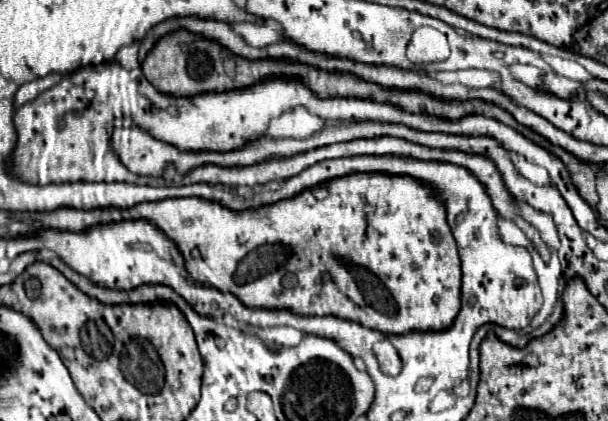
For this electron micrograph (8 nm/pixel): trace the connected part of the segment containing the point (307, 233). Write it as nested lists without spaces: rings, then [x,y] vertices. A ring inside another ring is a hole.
[[[350,173],[350,175],[344,175],[344,177],[334,177],[334,179],[328,181],[328,189],[330,189],[330,195],[326,199],[316,199],[312,193],[298,193],[294,197],[288,197],[288,199],[282,199],[282,201],[276,201],[276,203],[270,203],[270,205],[262,205],[258,209],[244,209],[244,211],[232,211],[218,201],[208,201],[208,199],[202,199],[202,197],[174,197],[174,199],[162,199],[162,201],[146,201],[146,203],[138,203],[130,209],[114,209],[112,207],[110,217],[108,217],[106,209],[82,211],[82,209],[72,209],[72,207],[60,207],[60,209],[52,211],[50,227],[62,229],[62,231],[84,231],[92,225],[108,223],[108,221],[148,219],[148,221],[156,223],[164,233],[168,233],[168,237],[172,237],[172,241],[176,241],[178,249],[182,251],[182,255],[186,259],[188,277],[192,277],[194,281],[200,281],[202,285],[212,285],[220,291],[230,291],[236,297],[240,297],[240,301],[244,301],[244,305],[248,305],[248,307],[292,309],[294,313],[304,313],[304,315],[336,315],[336,317],[344,317],[344,319],[362,323],[370,329],[382,331],[386,335],[408,333],[408,331],[448,329],[448,325],[452,325],[456,313],[460,311],[462,273],[460,273],[460,259],[458,259],[456,241],[454,241],[454,235],[452,235],[452,231],[448,227],[448,221],[446,221],[446,207],[444,207],[444,201],[438,197],[436,189],[418,181],[418,179],[414,179],[414,177],[408,177],[408,175],[386,175],[386,173]],[[250,251],[252,251],[252,271],[244,273],[242,279],[238,277],[238,281],[234,281],[234,273],[238,271],[238,265],[242,263],[244,257],[250,255]]]

